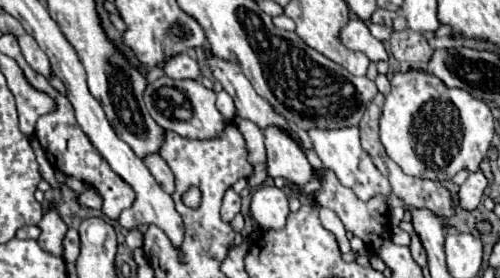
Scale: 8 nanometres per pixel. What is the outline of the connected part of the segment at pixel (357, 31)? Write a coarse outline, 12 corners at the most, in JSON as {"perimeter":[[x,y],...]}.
{"perimeter":[[359,18],[341,30],[349,50],[363,52],[371,62],[389,60],[383,42],[373,38]]}

